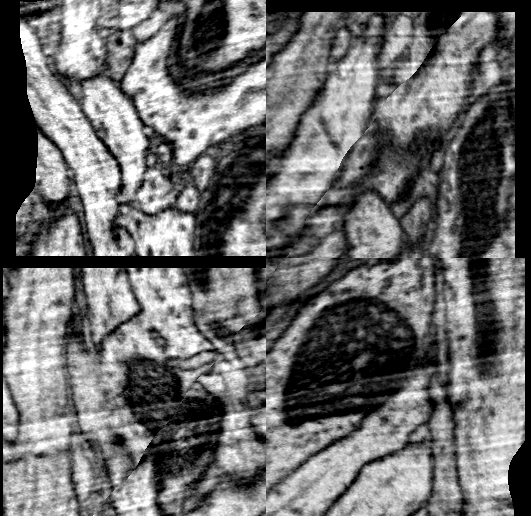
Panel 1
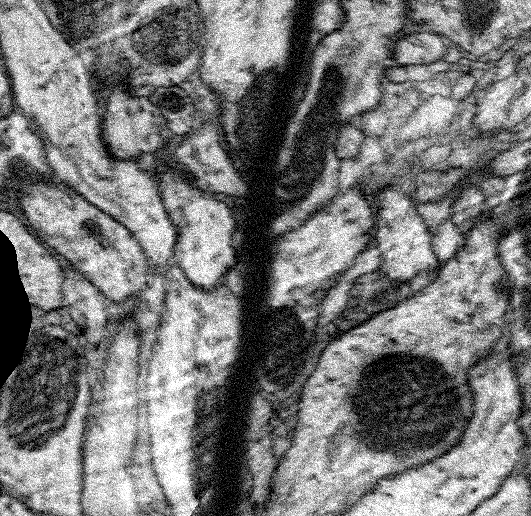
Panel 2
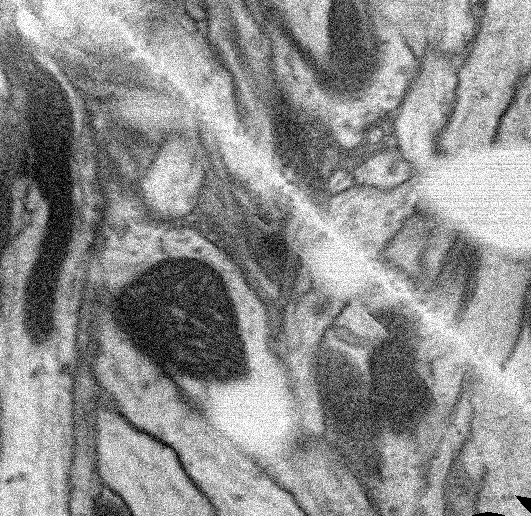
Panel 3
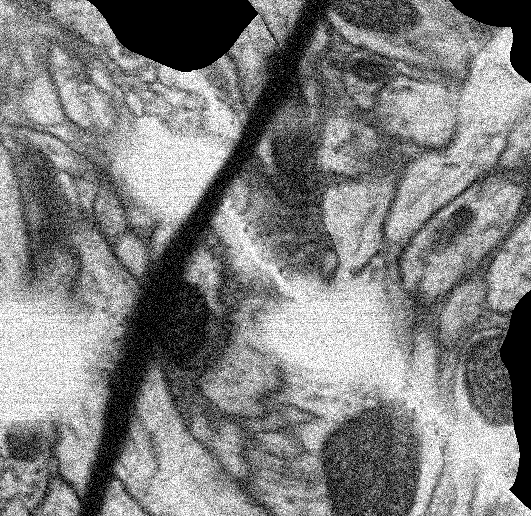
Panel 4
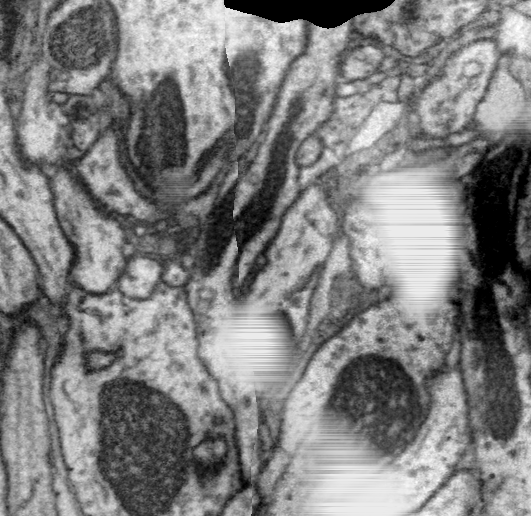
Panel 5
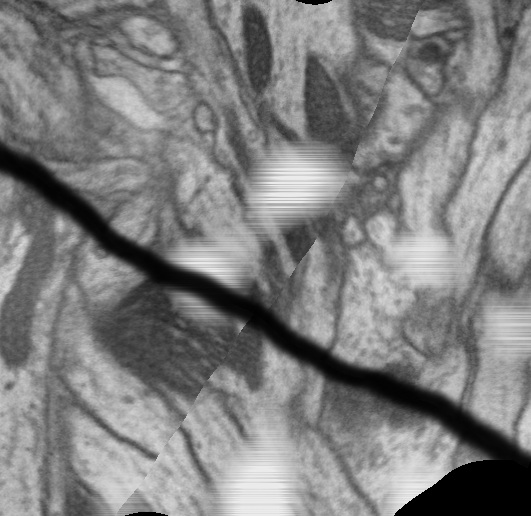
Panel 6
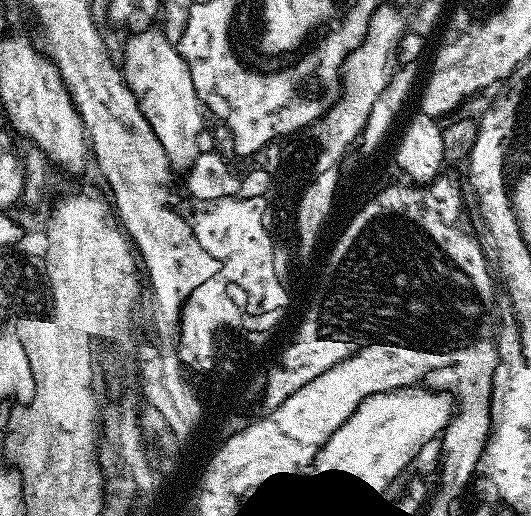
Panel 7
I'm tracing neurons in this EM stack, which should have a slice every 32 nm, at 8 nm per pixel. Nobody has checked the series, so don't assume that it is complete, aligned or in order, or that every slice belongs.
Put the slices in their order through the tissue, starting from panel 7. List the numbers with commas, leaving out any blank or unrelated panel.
7, 1, 3, 6, 5, 2, 4

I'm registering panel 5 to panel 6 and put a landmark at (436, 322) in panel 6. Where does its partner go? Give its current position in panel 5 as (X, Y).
(88, 342)

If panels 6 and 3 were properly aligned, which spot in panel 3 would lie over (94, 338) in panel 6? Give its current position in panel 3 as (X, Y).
(114, 318)

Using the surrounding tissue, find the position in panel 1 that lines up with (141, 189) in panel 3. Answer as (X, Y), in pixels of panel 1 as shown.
(399, 237)

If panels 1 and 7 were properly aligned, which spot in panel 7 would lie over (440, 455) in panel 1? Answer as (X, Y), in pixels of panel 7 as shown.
(469, 393)

